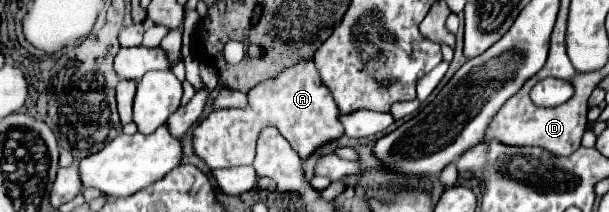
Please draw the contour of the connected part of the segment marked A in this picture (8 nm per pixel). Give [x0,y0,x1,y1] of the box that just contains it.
[193,60,345,168]

